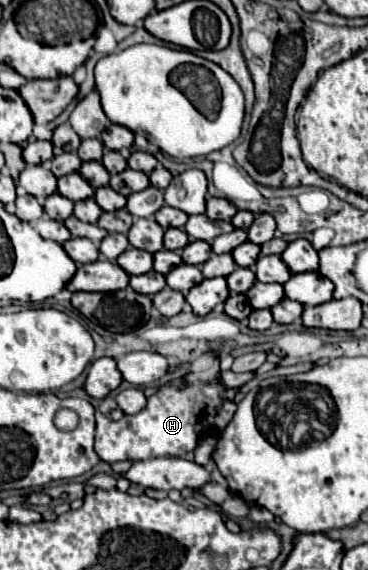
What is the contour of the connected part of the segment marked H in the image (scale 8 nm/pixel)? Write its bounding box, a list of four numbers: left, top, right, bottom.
[94,364,240,464]

